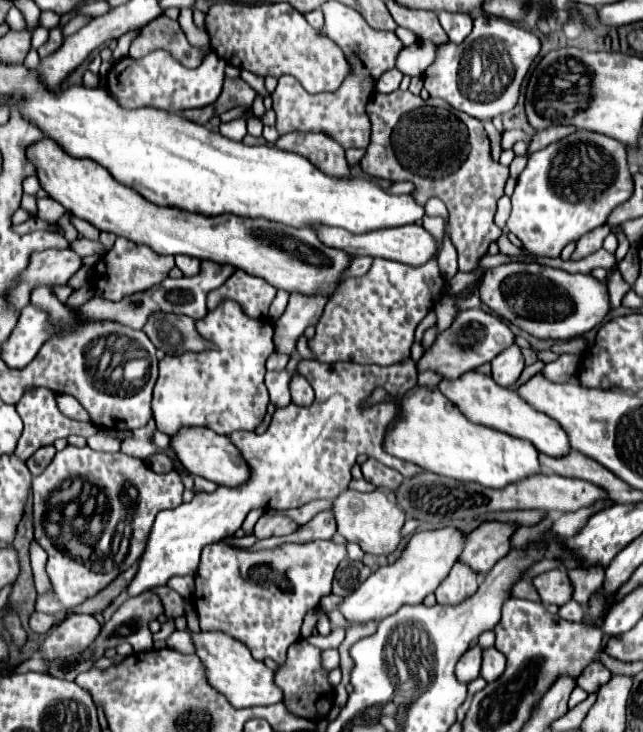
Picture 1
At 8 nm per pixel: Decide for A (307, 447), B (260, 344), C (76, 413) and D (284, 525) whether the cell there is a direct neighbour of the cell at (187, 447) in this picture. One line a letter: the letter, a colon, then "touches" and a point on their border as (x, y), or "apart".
A: touches (244, 461)
B: touches (201, 426)
C: apart
D: apart

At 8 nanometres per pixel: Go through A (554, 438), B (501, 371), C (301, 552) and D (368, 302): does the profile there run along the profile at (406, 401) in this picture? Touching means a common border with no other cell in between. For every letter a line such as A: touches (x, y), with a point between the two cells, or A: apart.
A: touches (486, 425)
B: apart
C: apart
D: apart

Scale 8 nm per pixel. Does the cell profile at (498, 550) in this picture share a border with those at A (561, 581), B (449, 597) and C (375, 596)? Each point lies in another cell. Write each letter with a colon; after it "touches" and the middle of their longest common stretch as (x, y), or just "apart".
A: apart
B: touches (471, 568)
C: touches (462, 548)

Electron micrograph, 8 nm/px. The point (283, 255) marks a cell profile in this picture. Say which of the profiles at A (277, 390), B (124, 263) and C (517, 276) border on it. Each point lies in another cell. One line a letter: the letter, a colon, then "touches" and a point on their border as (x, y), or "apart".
A: apart
B: touches (146, 245)
C: apart

